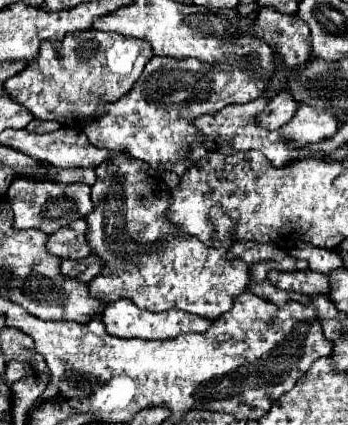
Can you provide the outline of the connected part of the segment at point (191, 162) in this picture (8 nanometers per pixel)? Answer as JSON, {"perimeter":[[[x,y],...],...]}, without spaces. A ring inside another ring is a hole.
{"perimeter":[[[153,56],[133,90],[105,106],[105,114],[101,118],[97,114],[83,132],[97,148],[125,150],[133,158],[145,160],[163,176],[169,188],[175,188],[189,166],[195,166],[199,158],[209,154],[207,138],[197,130],[193,120],[203,114],[215,114],[227,104],[257,98],[259,92],[261,82],[253,82],[249,74],[225,74],[225,70],[203,66],[195,58],[173,60],[169,56]],[[247,88],[251,88],[251,96],[247,96]]]}

